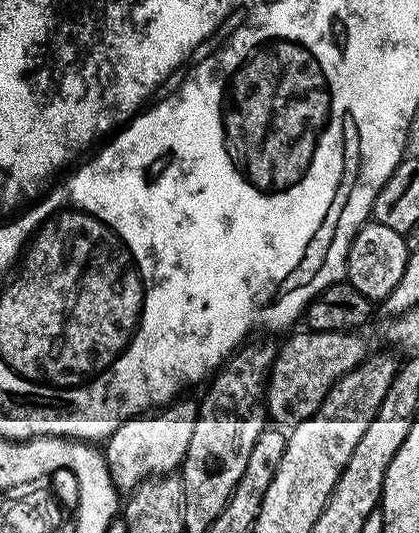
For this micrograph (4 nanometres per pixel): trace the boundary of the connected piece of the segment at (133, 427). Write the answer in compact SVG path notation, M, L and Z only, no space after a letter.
M182 396L157 412L140 414L120 424L120 428L116 428L116 432L104 442L106 463L114 487L120 492L129 492L149 478L173 475L186 459L197 419L198 402L189 402L186 396Z

